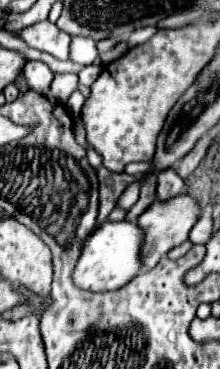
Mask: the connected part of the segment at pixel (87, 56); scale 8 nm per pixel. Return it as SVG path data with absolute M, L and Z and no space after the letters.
M72 38L70 44L70 60L82 66L98 62L98 48L92 38Z

